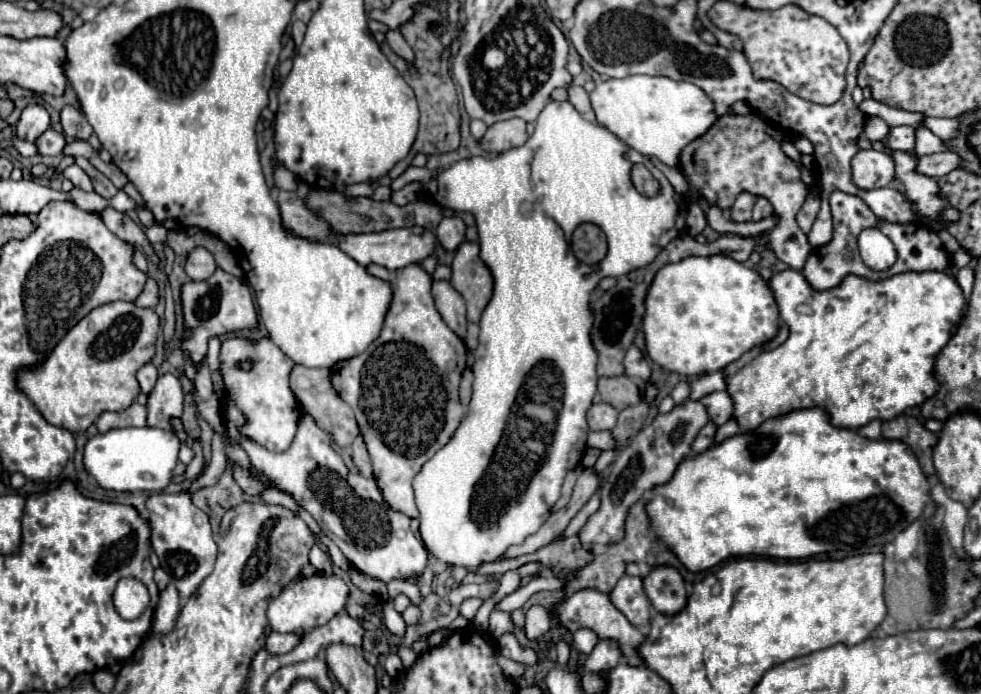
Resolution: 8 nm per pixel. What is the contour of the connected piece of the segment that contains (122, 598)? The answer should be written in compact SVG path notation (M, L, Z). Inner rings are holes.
M129 577L129 579L121 579L117 583L113 601L115 601L117 613L123 619L137 619L149 603L149 593L143 583Z

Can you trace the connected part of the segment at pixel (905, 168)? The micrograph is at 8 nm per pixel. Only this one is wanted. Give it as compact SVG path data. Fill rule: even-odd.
M893 151L891 157L895 159L897 167L897 179L903 183L905 197L913 203L913 211L917 215L925 215L931 219L933 229L943 229L939 223L939 215L945 217L945 221L957 221L959 211L953 209L945 199L939 197L939 185L933 177L921 175L917 171L917 155L905 153L905 151Z

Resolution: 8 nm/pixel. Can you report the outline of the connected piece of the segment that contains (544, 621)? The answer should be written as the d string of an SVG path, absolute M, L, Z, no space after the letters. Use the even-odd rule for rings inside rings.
M533 605L533 607L529 609L529 613L527 613L527 623L525 623L527 637L539 639L539 637L543 637L549 629L551 629L551 625L549 625L549 613L545 613L541 605Z

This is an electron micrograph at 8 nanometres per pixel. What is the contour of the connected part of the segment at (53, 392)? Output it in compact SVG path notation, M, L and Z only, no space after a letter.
M115 301L93 309L87 317L83 317L51 351L43 365L35 369L25 369L19 375L19 389L35 403L35 407L43 413L43 417L57 427L65 427L71 433L85 431L103 411L123 411L129 407L137 395L141 393L137 381L137 369L151 361L155 355L155 341L159 331L159 317L153 309L137 307L135 303Z

